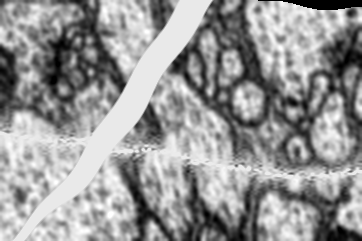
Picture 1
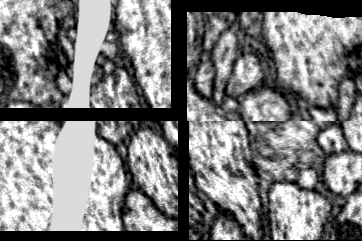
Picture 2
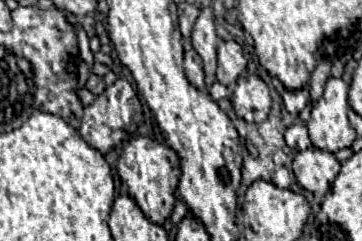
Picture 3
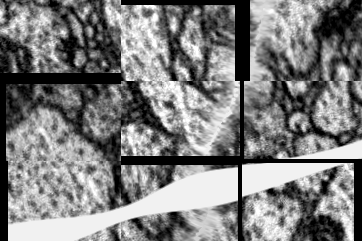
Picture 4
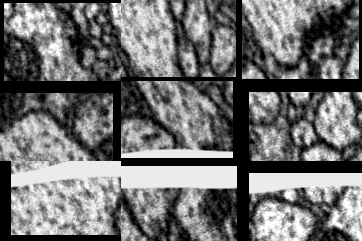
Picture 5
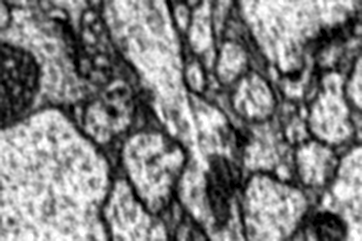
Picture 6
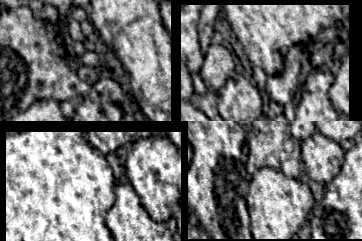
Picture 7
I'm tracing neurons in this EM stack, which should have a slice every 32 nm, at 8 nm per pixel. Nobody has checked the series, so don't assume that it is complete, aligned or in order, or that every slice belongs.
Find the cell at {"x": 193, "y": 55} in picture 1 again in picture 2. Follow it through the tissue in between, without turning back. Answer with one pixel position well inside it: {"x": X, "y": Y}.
{"x": 205, "y": 74}

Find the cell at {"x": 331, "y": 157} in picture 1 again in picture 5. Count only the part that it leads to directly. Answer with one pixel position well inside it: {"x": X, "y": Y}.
{"x": 336, "y": 116}

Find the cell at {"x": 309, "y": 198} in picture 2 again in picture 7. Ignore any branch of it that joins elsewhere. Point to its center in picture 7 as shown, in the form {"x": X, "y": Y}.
{"x": 279, "y": 205}

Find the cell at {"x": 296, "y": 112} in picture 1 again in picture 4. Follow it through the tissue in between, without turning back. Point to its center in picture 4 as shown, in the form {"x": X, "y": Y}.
{"x": 297, "y": 85}

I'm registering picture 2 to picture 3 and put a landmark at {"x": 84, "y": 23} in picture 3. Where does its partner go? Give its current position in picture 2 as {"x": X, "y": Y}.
{"x": 62, "y": 9}

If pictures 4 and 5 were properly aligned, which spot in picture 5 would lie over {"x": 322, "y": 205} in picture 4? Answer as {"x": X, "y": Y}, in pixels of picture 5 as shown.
{"x": 335, "y": 219}

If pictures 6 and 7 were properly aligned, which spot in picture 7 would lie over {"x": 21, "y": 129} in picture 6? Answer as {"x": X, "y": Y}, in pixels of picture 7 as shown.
{"x": 27, "y": 140}

